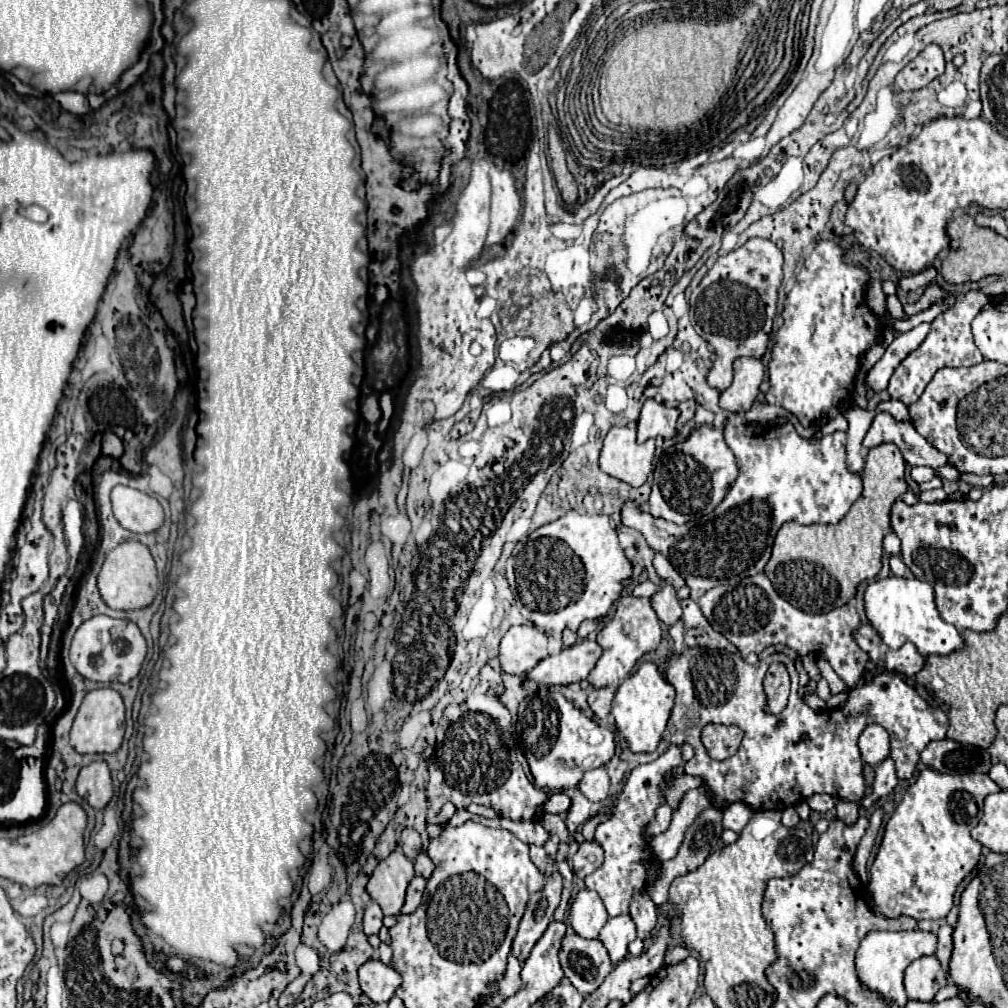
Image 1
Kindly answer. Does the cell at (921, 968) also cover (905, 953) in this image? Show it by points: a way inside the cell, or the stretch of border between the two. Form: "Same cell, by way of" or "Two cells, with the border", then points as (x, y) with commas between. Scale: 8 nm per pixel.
Two cells, with the border (909, 1000), (903, 984), (904, 975), (906, 969), (908, 968), (908, 965), (910, 965), (912, 961), (915, 961), (920, 957), (935, 955)

